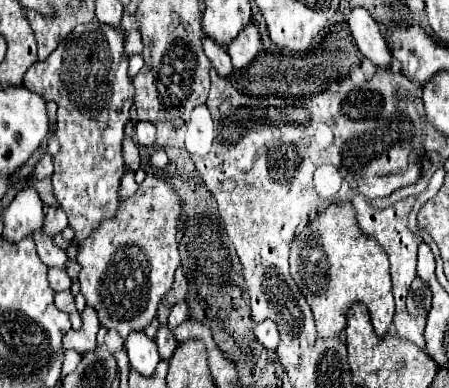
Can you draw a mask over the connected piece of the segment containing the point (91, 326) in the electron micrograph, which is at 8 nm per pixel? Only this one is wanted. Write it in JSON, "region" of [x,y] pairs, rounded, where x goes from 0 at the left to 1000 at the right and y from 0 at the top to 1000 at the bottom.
{"region":[[[192,791],[183,802],[183,848],[178,853],[151,853],[143,863],[143,894],[147,899],[165,899],[178,915],[209,905],[214,899],[214,869],[218,869],[218,848],[223,848],[223,827],[209,796]]]}

